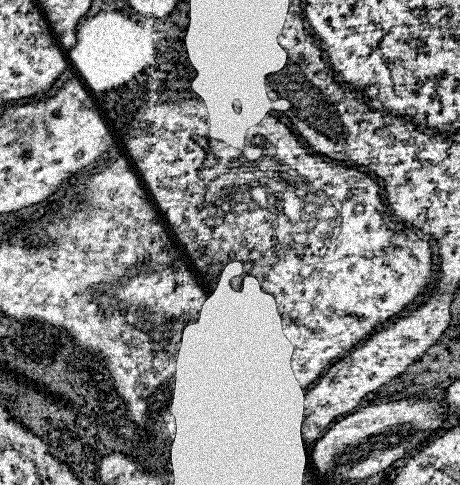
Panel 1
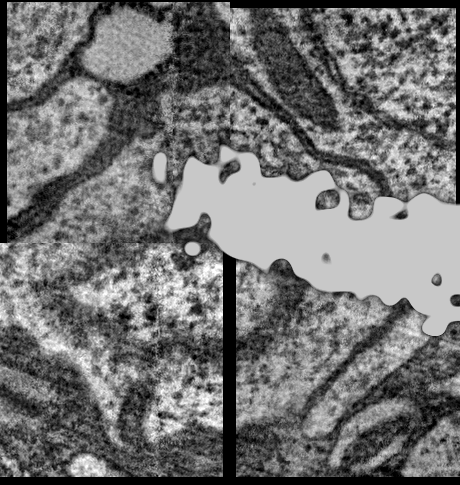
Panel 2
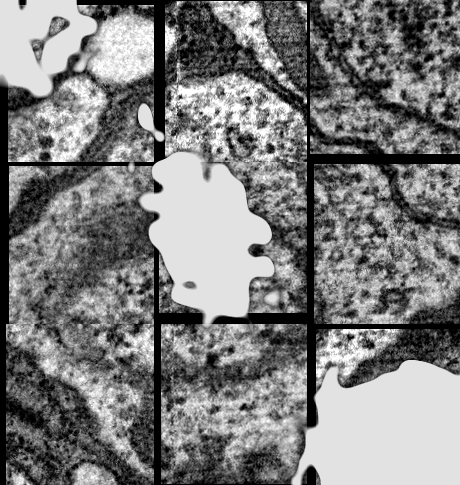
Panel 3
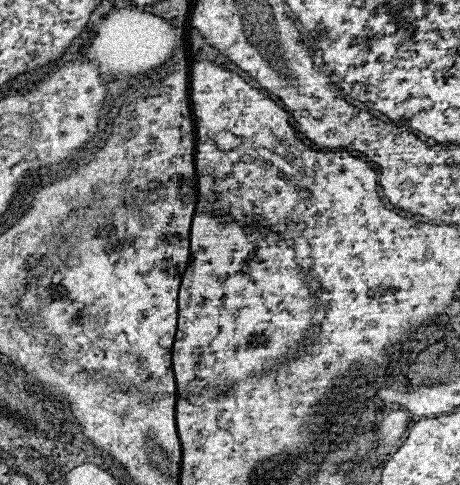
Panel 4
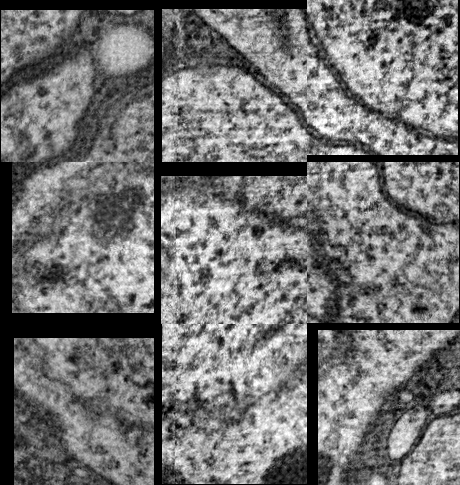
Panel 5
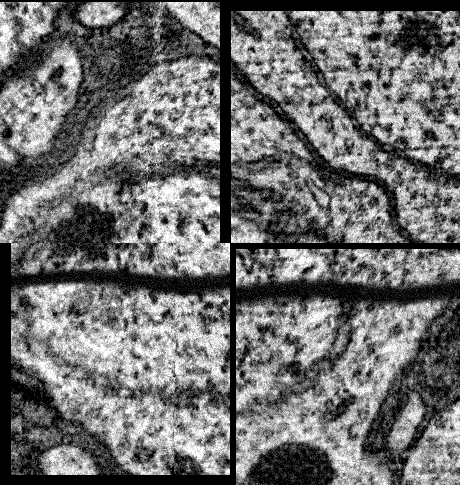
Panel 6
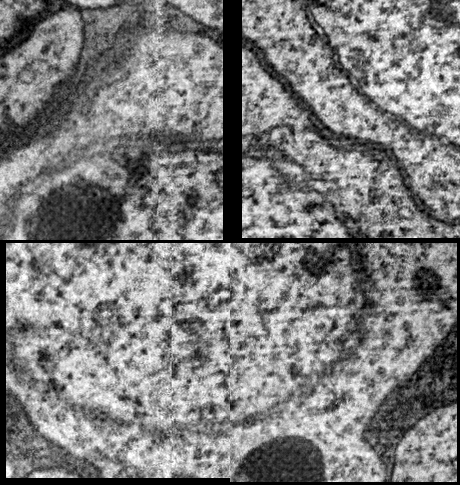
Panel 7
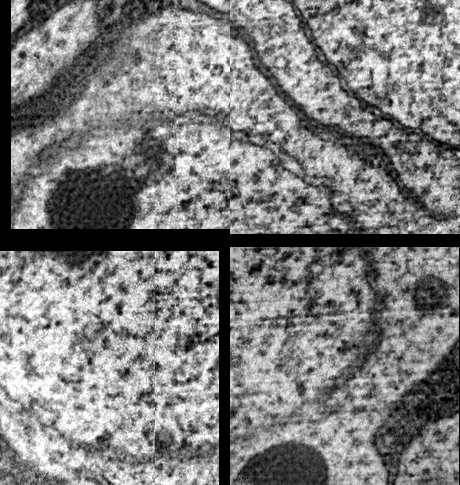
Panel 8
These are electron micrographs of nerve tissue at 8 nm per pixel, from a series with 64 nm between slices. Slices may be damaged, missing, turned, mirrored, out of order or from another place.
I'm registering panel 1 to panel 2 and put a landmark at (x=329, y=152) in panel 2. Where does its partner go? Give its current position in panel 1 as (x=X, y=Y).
(x=324, y=151)

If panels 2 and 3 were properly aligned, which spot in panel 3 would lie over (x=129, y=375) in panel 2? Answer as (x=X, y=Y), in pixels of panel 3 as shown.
(x=142, y=383)

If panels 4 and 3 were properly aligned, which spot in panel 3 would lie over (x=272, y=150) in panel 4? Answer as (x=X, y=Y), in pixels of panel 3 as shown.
(x=291, y=151)

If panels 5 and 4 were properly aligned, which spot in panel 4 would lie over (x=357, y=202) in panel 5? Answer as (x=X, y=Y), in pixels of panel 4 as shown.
(x=354, y=205)

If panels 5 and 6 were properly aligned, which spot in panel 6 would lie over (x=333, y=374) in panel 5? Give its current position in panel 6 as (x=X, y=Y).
(x=323, y=367)

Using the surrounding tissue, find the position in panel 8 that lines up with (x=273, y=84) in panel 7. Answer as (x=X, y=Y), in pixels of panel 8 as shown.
(x=260, y=80)

